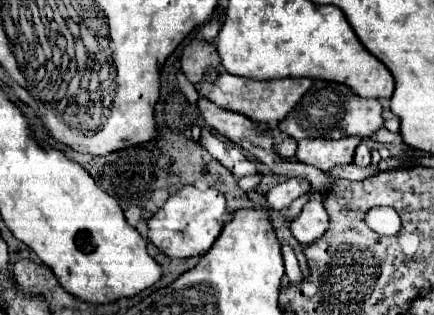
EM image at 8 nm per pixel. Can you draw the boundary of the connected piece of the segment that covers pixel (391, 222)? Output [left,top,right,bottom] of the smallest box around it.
[364,207,401,235]

